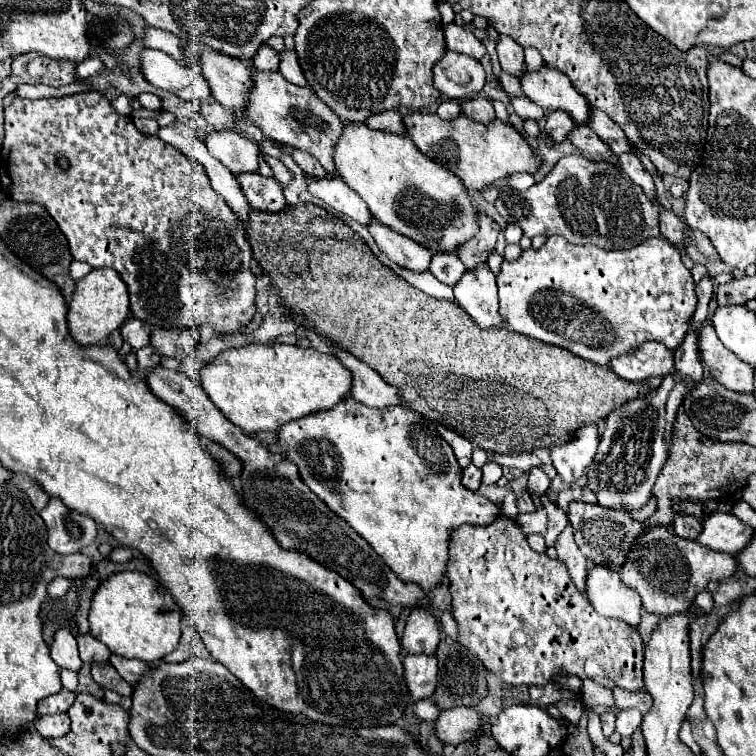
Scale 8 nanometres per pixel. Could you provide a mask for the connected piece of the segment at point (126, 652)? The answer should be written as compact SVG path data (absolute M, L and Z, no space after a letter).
M135 570L111 574L99 584L87 620L91 624L91 636L103 642L113 654L155 664L159 658L175 650L181 636L181 616L183 610L169 590L149 574Z

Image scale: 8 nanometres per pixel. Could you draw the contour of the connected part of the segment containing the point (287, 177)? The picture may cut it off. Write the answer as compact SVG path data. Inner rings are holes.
M265 156L265 160L269 162L269 166L271 166L271 170L273 170L273 176L281 182L281 186L285 186L285 184L289 184L289 182L293 180L293 174L291 174L279 160L275 160L275 158L267 158L267 156Z

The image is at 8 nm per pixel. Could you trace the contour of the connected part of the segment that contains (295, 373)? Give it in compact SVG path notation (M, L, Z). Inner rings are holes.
M249 344L243 348L221 352L211 364L201 370L203 390L211 402L245 434L261 430L277 432L283 424L299 420L317 410L333 408L339 400L345 400L353 388L351 372L333 354L323 354L315 348L299 348L291 344Z

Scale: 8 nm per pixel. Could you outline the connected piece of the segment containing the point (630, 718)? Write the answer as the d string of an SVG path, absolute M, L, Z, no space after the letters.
M619 710L617 712L617 732L625 738L631 736L643 722L643 714L639 710Z

